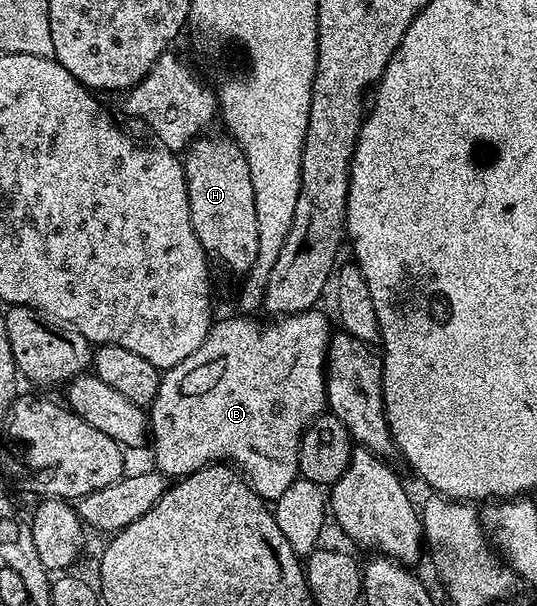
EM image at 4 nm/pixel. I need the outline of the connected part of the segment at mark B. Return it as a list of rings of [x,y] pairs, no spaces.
[[[318,310],[308,312],[295,312],[282,315],[280,318],[273,318],[270,324],[261,324],[257,318],[247,316],[230,315],[230,320],[221,320],[210,327],[207,338],[203,338],[203,346],[195,350],[195,354],[187,354],[183,362],[179,362],[173,368],[164,369],[161,385],[157,391],[157,396],[147,409],[147,428],[151,433],[151,448],[153,444],[153,460],[156,471],[161,472],[166,478],[180,478],[190,476],[192,472],[198,472],[201,468],[206,468],[209,464],[224,462],[237,469],[244,476],[250,486],[259,494],[261,499],[272,502],[291,486],[299,478],[297,467],[299,466],[299,446],[301,436],[305,432],[307,425],[326,411],[325,403],[325,366],[329,355],[329,341],[331,339],[331,327],[329,320]]]

